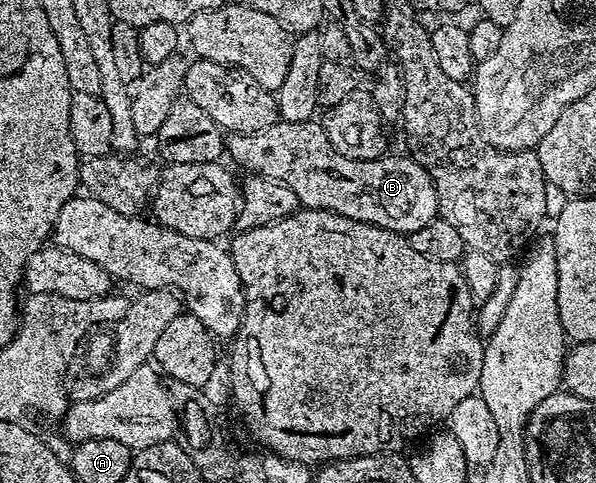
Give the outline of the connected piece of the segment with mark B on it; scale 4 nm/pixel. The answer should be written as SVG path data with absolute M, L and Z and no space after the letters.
M279 119L260 133L232 133L226 138L225 153L251 175L289 187L300 206L308 209L324 209L404 235L421 231L439 217L434 183L410 156L354 161L329 143L329 135L315 119L301 123Z

